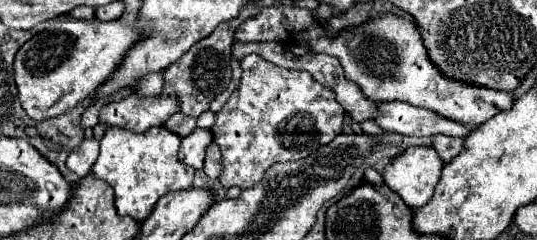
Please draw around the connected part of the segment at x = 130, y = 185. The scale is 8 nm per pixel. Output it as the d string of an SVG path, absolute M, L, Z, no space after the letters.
M109 127L105 131L101 139L101 153L91 173L95 179L101 179L113 187L119 215L145 221L163 195L191 187L195 169L179 161L177 151L181 141L181 135L171 133L165 127L151 127L147 133L131 133L119 127Z

